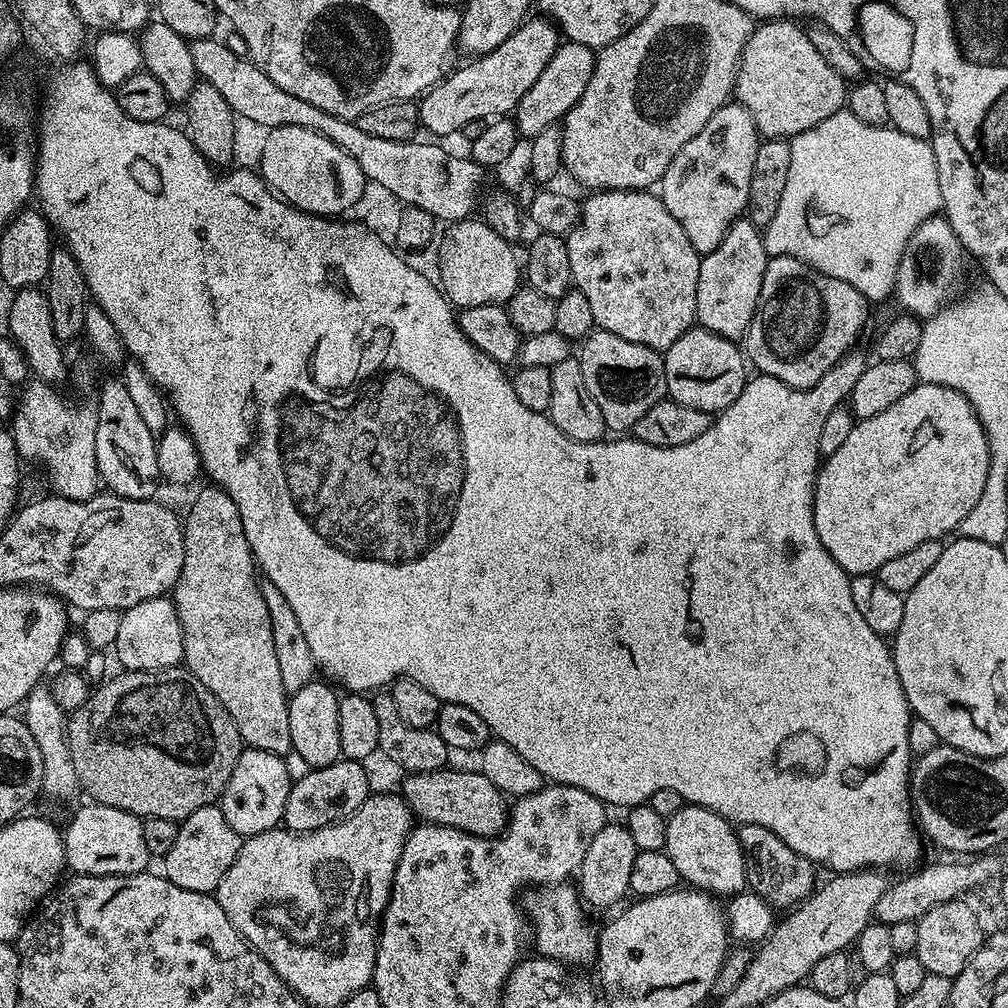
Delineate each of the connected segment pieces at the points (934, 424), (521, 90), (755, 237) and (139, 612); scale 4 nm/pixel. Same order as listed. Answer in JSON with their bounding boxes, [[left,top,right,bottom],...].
[[812,383,990,576],[418,14,562,138],[696,218,769,341],[114,596,184,672]]

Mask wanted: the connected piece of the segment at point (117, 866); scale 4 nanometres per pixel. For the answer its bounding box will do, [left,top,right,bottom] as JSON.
[63,805,150,876]

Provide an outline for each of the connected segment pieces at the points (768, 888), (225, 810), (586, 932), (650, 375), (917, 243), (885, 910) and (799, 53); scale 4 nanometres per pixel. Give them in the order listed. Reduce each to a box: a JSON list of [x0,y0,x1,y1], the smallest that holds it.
[[736,824,818,910],[218,747,293,838],[522,883,598,966],[578,330,668,433],[894,214,964,318],[874,854,1001,926],[735,18,849,140]]

